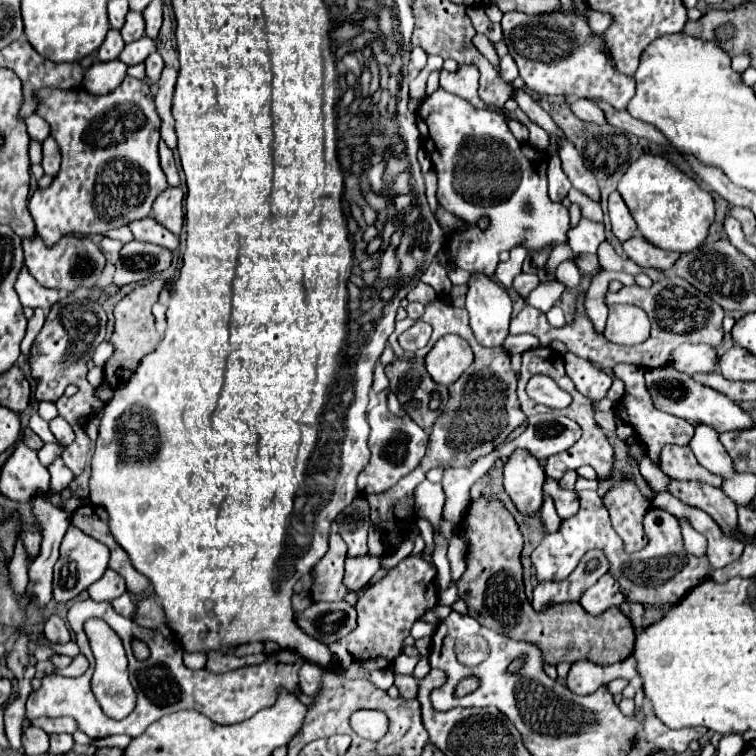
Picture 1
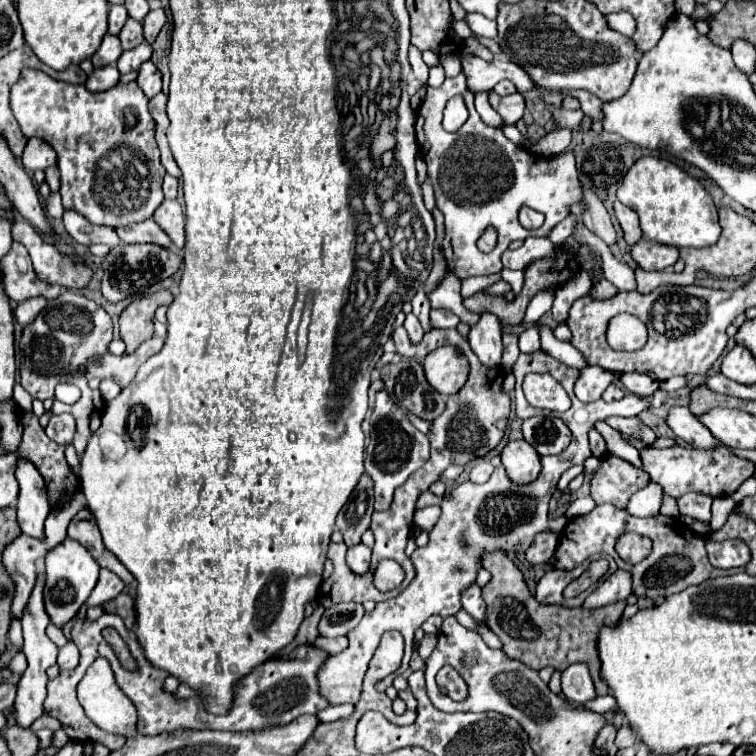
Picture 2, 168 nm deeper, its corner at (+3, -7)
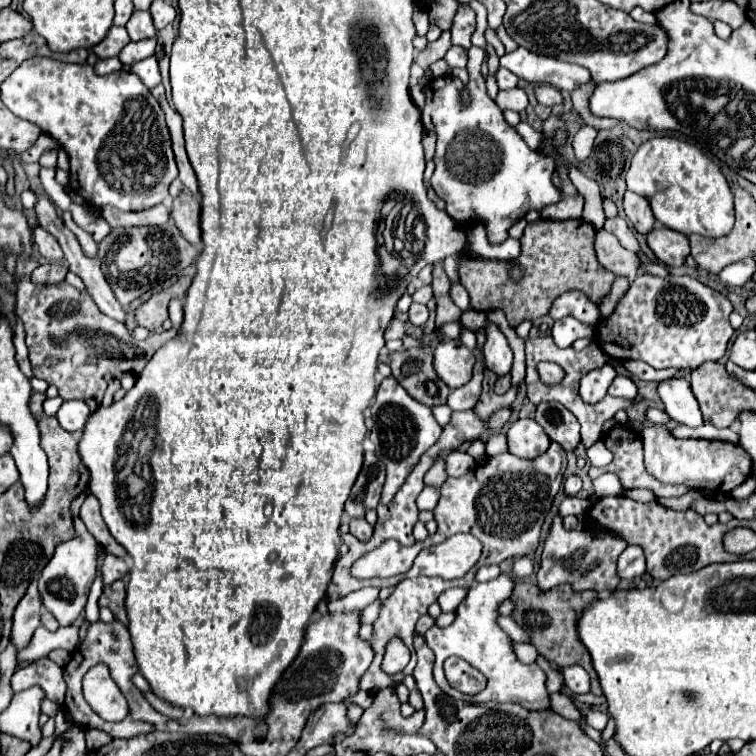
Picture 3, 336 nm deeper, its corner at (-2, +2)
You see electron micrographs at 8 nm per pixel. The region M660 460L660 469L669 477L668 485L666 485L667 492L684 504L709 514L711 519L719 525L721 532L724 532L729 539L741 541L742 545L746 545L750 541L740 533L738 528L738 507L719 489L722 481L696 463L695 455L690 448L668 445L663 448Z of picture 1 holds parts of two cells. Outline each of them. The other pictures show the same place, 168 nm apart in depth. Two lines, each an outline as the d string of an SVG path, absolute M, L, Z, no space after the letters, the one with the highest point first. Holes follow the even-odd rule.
M668 445L663 448L660 460L660 469L669 478L695 479L716 487L722 484L719 477L696 463L695 455L690 448Z
M669 478L666 491L684 504L709 514L729 539L741 541L742 545L750 541L738 528L738 507L719 487L695 479Z

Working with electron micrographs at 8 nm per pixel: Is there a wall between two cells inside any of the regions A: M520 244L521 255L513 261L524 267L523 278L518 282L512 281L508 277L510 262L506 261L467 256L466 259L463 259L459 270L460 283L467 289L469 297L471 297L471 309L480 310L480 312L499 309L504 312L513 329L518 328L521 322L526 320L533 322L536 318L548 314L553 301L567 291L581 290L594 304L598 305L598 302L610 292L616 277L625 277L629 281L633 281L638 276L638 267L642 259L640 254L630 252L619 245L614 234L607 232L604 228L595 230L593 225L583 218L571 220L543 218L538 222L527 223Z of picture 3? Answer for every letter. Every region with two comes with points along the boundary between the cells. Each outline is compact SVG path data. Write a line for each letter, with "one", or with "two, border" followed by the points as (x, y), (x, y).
A: two, border (596, 230), (593, 240), (593, 252), (596, 255), (596, 260), (616, 276)

